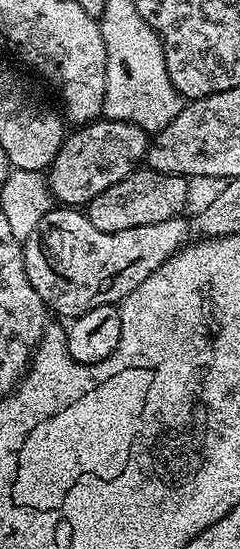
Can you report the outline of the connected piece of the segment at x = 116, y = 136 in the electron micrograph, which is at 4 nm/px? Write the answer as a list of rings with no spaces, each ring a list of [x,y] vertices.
[[[98,118],[74,127],[47,169],[49,191],[53,193],[54,201],[61,206],[88,205],[95,194],[103,194],[107,186],[115,186],[115,182],[135,171],[145,159],[150,139],[150,133],[122,120]]]

